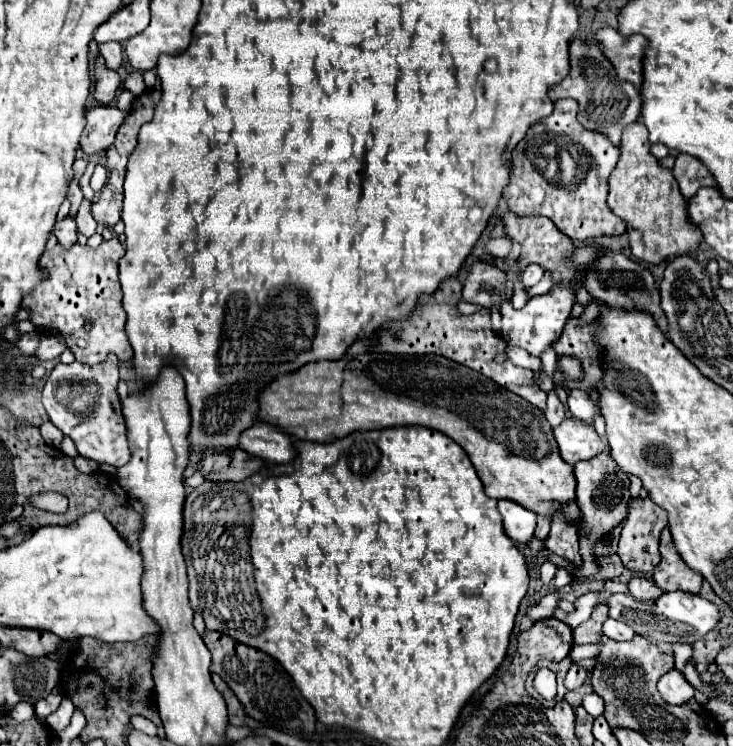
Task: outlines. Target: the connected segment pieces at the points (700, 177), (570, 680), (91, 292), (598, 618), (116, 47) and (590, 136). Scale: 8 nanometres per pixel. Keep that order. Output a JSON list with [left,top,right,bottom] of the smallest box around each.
[[673,153,717,201],[565,663,587,689],[21,237,133,365],[572,603,609,644],[99,43,123,71],[503,99,627,239]]

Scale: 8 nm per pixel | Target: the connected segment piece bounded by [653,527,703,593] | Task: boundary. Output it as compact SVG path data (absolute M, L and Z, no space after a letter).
M669 527L663 529L661 533L661 563L655 567L653 571L653 579L657 583L657 587L661 587L663 591L687 591L687 593L699 593L701 589L701 573L689 569L685 565L685 561L679 557Z

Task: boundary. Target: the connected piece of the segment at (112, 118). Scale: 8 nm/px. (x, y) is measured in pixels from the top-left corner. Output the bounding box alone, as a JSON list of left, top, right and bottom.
[81,105,127,153]

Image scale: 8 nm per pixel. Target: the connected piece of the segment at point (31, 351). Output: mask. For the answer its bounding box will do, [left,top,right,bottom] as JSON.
[17,333,39,357]

